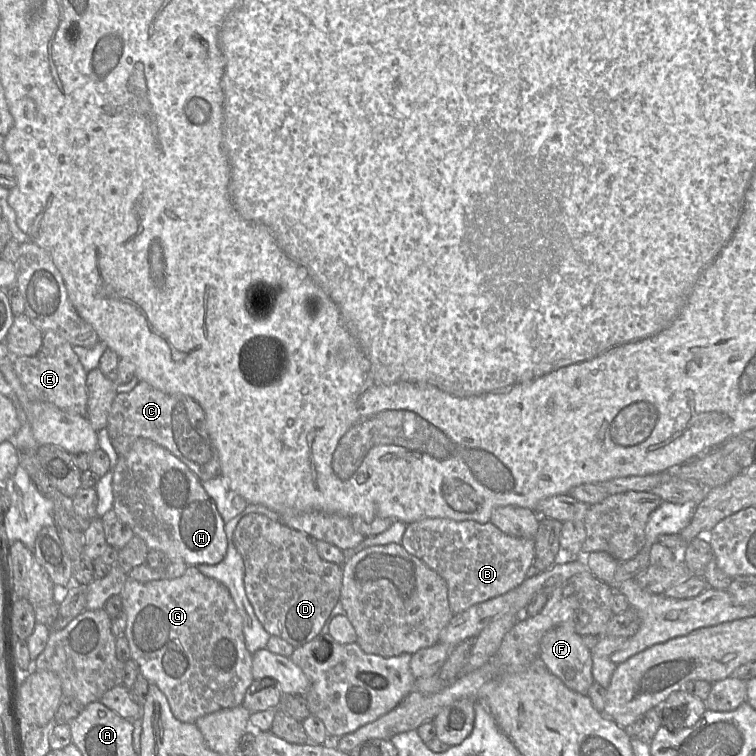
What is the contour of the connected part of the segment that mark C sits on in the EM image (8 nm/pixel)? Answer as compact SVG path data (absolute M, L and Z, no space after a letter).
M139 381L130 392L117 393L108 415L110 442L117 455L125 455L138 438L152 440L181 460L201 482L221 474L219 454L205 425L205 413L191 397L166 394Z

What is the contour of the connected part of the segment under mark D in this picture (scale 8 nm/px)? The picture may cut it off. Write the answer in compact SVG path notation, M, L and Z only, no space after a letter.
M264 514L244 515L235 528L233 543L243 558L247 598L264 629L269 634L287 641L294 648L303 646L316 637L339 601L342 565L322 559L313 541L305 533L290 528L279 520L273 521Z

